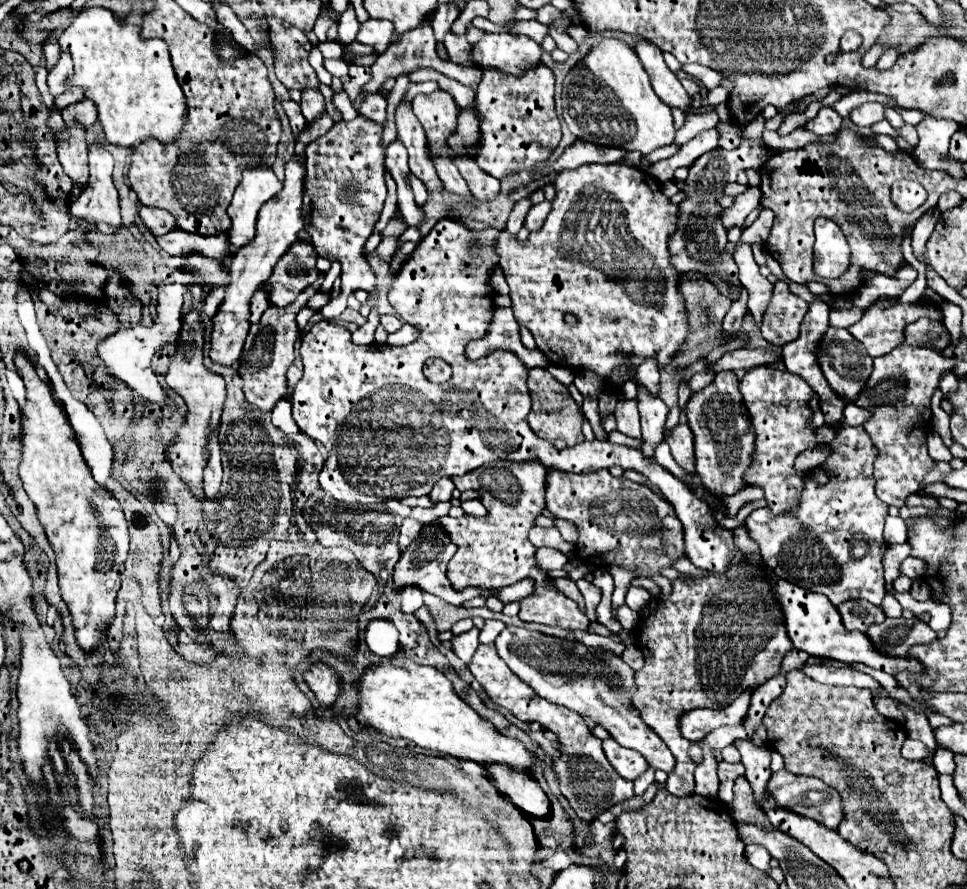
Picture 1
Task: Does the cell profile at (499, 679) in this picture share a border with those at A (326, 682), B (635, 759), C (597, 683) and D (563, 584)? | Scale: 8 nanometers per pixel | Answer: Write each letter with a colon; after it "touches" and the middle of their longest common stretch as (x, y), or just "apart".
A: apart
B: touches (612, 765)
C: touches (532, 687)
D: apart

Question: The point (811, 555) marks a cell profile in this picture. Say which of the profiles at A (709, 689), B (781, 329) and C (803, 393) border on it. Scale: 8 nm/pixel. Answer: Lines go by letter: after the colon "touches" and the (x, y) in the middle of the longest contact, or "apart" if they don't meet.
A: touches (757, 546)
B: touches (799, 327)
C: touches (802, 379)

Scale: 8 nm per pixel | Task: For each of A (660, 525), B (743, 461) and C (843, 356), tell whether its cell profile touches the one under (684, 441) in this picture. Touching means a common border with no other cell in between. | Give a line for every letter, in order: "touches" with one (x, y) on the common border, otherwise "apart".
A: apart
B: touches (693, 446)
C: apart

